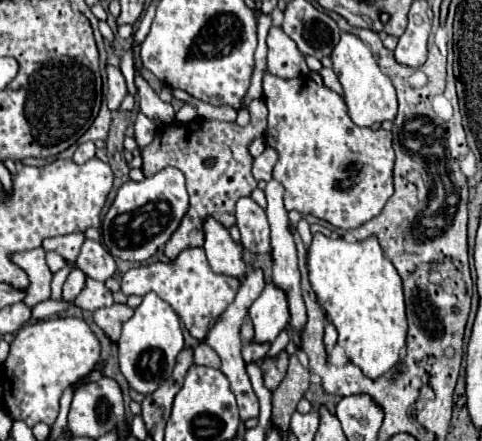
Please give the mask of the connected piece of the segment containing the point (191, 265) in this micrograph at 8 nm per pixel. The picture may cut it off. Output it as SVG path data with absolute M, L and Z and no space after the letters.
M203 247L183 249L175 259L165 261L165 263L155 261L151 265L133 267L123 275L123 281L121 281L121 291L125 295L143 297L143 295L155 291L161 299L165 299L175 309L175 313L183 321L185 329L197 341L205 341L211 327L217 323L217 319L223 315L223 311L233 303L239 287L241 287L241 281L237 277L219 275L219 273L211 271Z

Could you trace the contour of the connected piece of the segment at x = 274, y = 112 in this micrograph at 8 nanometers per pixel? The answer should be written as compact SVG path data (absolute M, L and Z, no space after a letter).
M265 71L263 95L269 109L265 143L279 153L273 177L285 187L285 209L315 215L339 229L355 229L379 215L393 195L395 153L391 147L391 131L357 127L347 113L345 99L327 87L319 87L309 77L281 79Z

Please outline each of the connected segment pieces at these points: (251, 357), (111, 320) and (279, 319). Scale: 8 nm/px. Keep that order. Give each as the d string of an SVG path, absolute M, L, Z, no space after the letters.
M247 343L247 345L243 345L243 359L245 359L245 363L263 359L267 355L269 347L271 347L271 343Z
M113 303L111 307L97 309L97 311L93 313L93 319L95 319L95 323L99 325L99 329L103 329L103 333L105 333L113 343L117 343L123 323L125 323L133 313L135 313L135 311L133 311L129 305Z
M275 283L265 285L263 293L249 307L257 341L271 341L289 323L287 295Z

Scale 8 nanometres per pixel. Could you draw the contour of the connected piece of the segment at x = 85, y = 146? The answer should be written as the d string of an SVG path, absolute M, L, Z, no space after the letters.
M87 141L87 143L81 143L79 147L77 147L77 151L75 151L75 155L73 155L73 161L77 163L77 165L81 165L81 163L87 163L89 159L93 159L95 157L95 145L91 143L91 141Z

